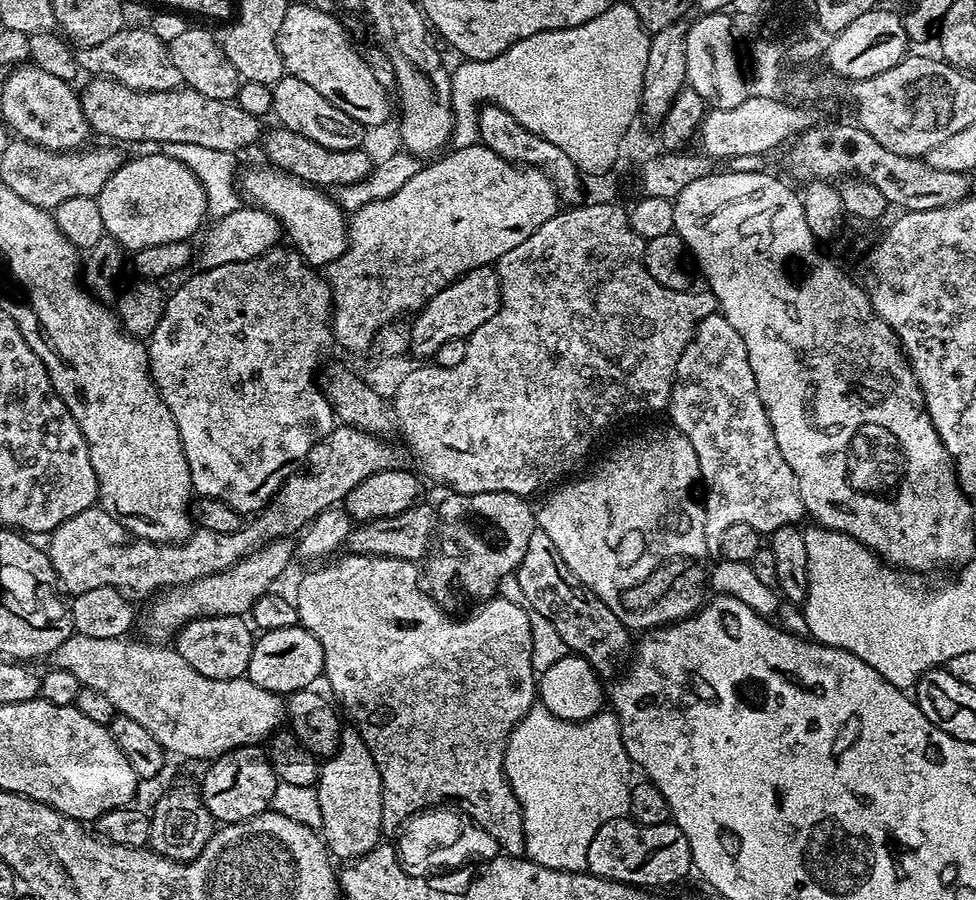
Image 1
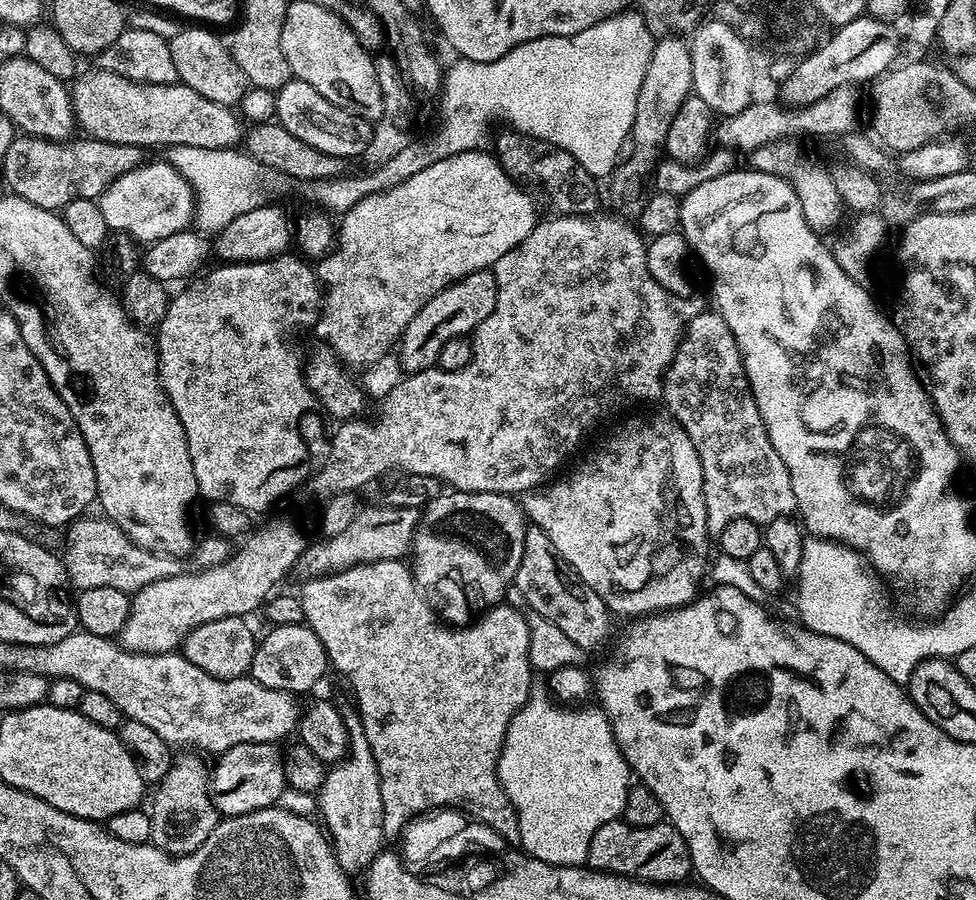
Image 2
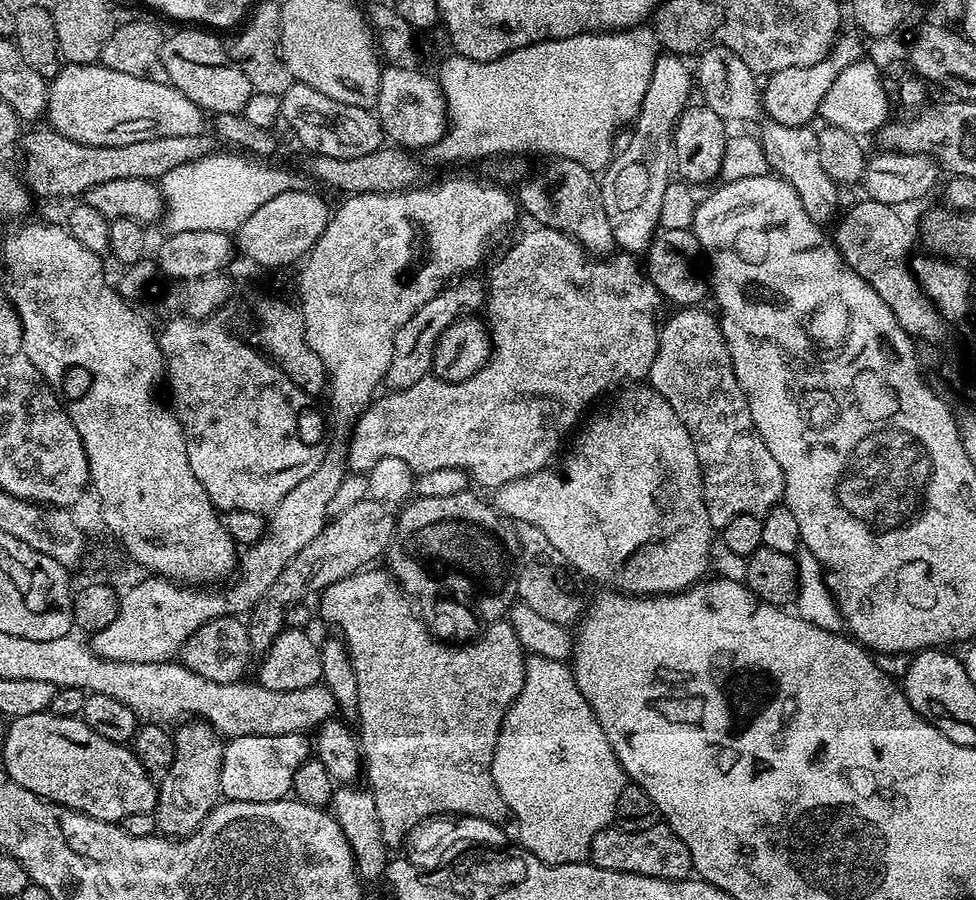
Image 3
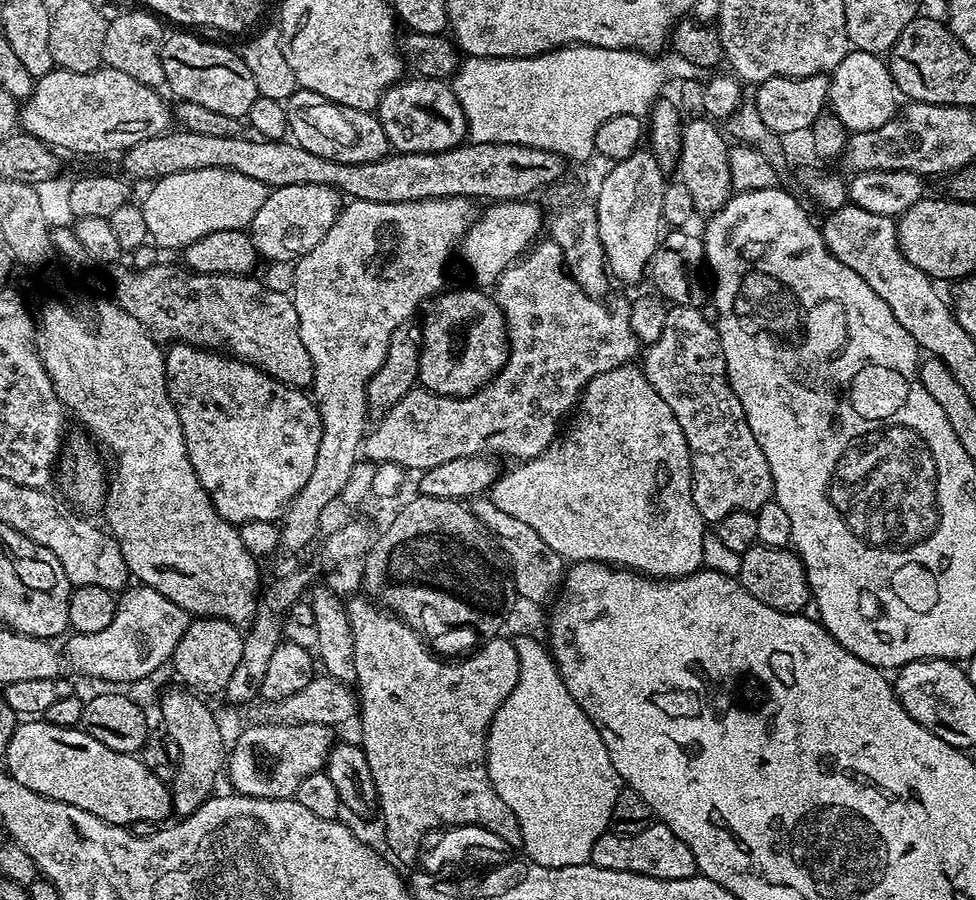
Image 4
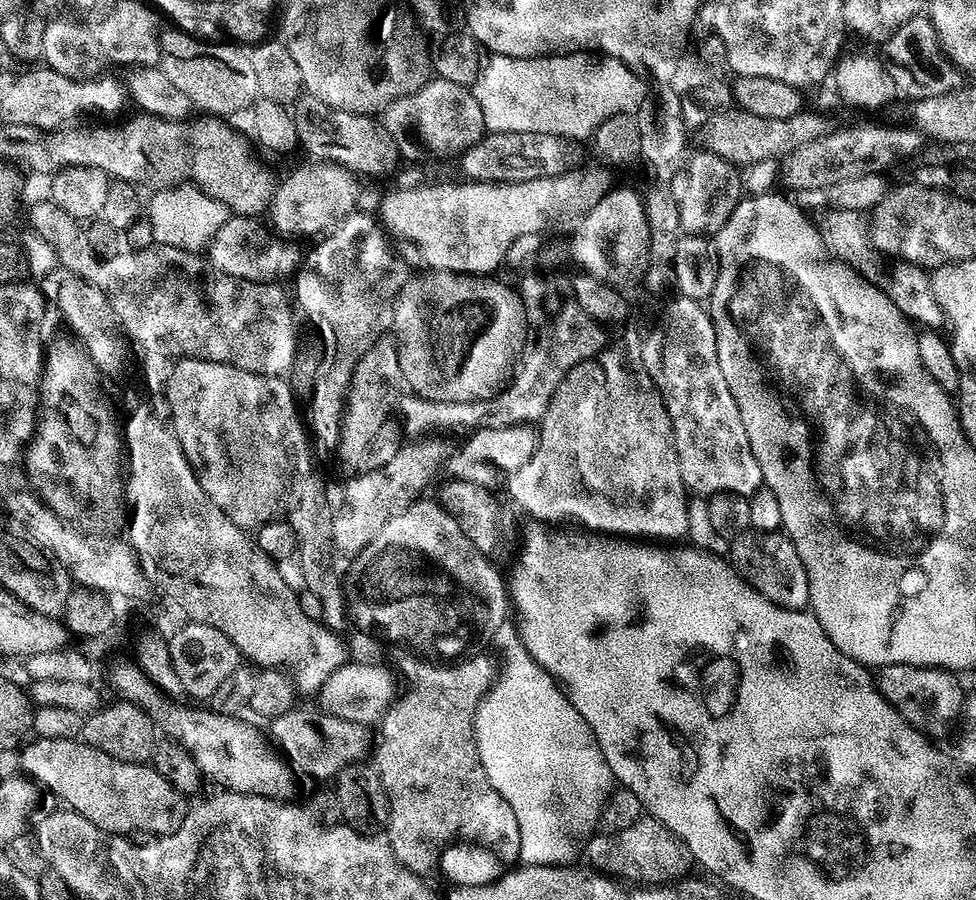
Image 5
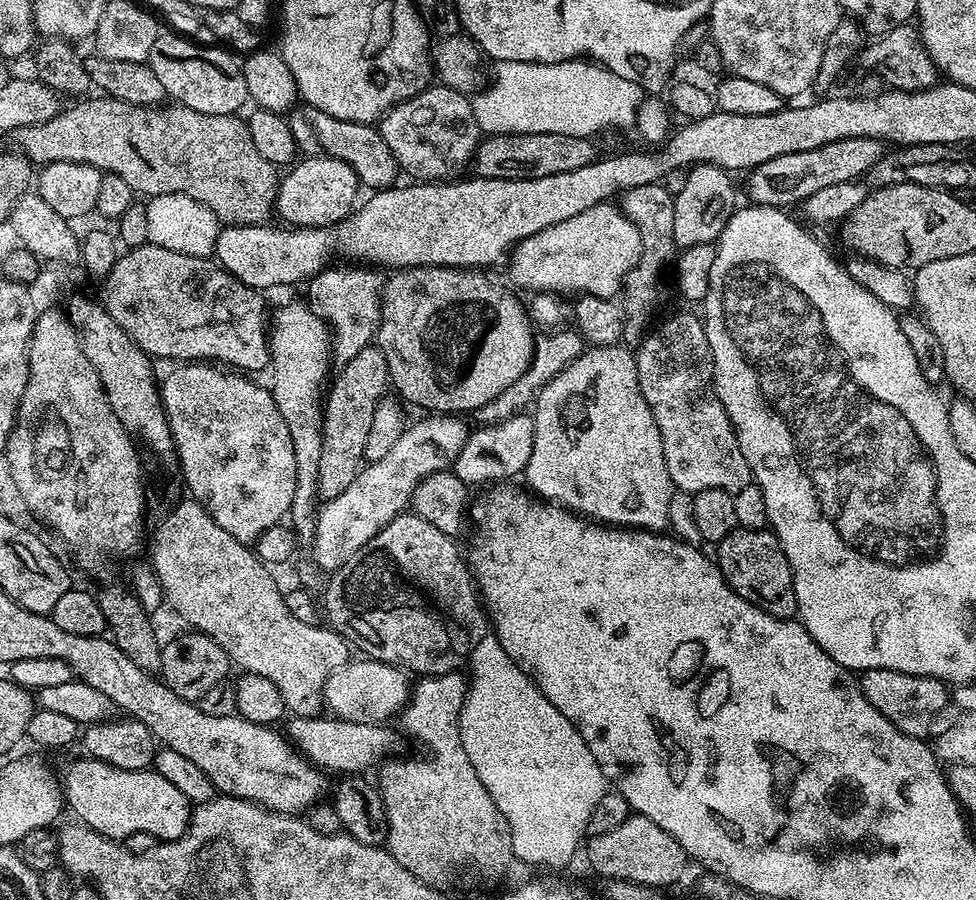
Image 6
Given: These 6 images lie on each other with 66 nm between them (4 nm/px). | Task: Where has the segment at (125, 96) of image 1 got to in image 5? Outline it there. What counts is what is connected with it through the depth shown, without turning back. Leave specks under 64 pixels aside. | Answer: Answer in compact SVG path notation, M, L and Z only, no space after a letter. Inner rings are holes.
M32 66L29 72L18 75L12 81L12 88L2 97L4 104L5 117L10 118L11 123L21 124L22 126L34 126L42 132L55 132L63 129L63 124L68 124L71 120L79 118L83 112L116 112L126 100L126 88L123 83L111 80L108 74L101 75L99 78L90 80L71 80L46 66Z

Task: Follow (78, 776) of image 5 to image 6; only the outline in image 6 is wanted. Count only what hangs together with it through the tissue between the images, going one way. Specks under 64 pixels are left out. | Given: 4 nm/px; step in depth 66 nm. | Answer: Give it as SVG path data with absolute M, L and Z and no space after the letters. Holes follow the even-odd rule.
M79 758L64 772L62 776L62 796L72 807L72 812L77 821L92 828L98 834L108 837L110 840L122 842L130 834L150 834L158 842L176 840L188 829L192 821L193 805L175 786L166 782L162 774L154 770L122 770L110 766L101 760L91 758Z

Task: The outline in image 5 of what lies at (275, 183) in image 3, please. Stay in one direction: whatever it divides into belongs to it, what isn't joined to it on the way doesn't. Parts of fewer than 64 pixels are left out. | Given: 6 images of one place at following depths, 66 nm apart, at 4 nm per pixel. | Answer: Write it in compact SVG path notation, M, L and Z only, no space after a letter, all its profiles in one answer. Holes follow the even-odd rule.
M192 182L177 184L172 188L161 188L151 194L153 195L152 201L149 204L147 201L146 204L146 222L152 227L152 240L157 244L174 246L187 252L199 253L201 250L207 249L210 238L216 233L218 226L222 226L222 222L226 222L230 215L227 205L215 200L209 192L197 187Z

